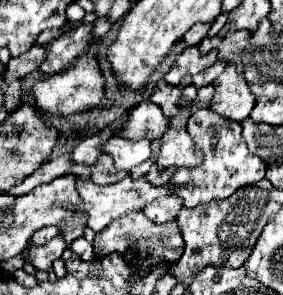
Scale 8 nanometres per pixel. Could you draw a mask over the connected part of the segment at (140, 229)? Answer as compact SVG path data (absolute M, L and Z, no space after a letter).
M129 213L121 219L113 221L109 227L105 227L101 233L97 233L95 241L93 241L95 259L103 259L111 253L117 253L131 265L131 269L137 275L149 273L151 267L177 263L177 259L183 253L183 247L185 247L185 243L183 243L183 237L181 237L181 231L179 231L179 225L175 219L167 221L167 223L153 223L141 213Z

